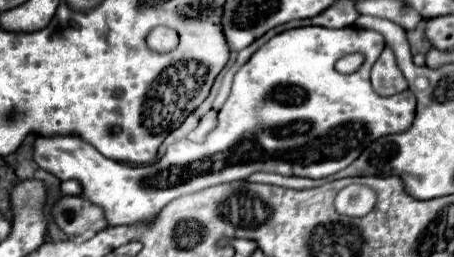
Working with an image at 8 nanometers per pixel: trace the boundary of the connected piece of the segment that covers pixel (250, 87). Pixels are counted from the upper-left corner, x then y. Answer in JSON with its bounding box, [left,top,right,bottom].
[33,27,416,225]

